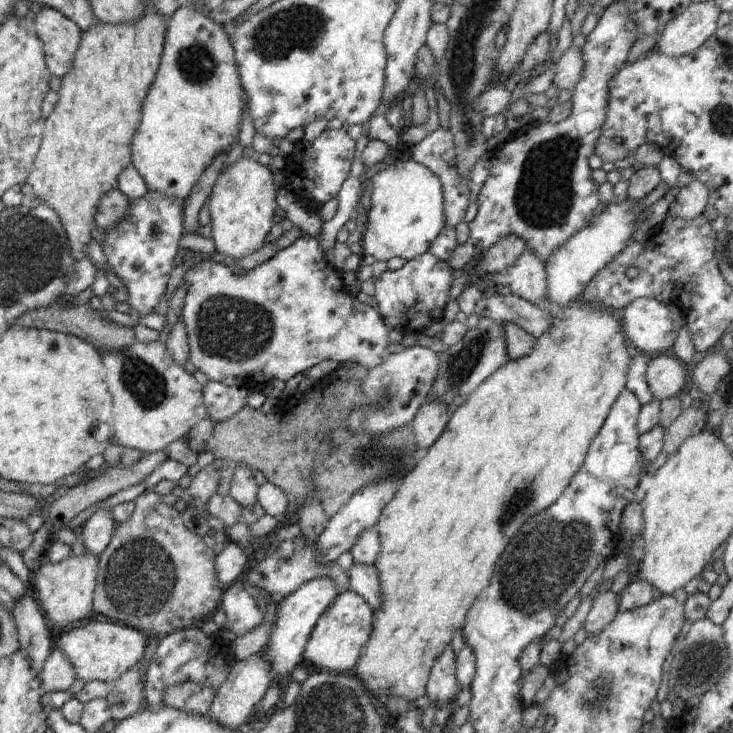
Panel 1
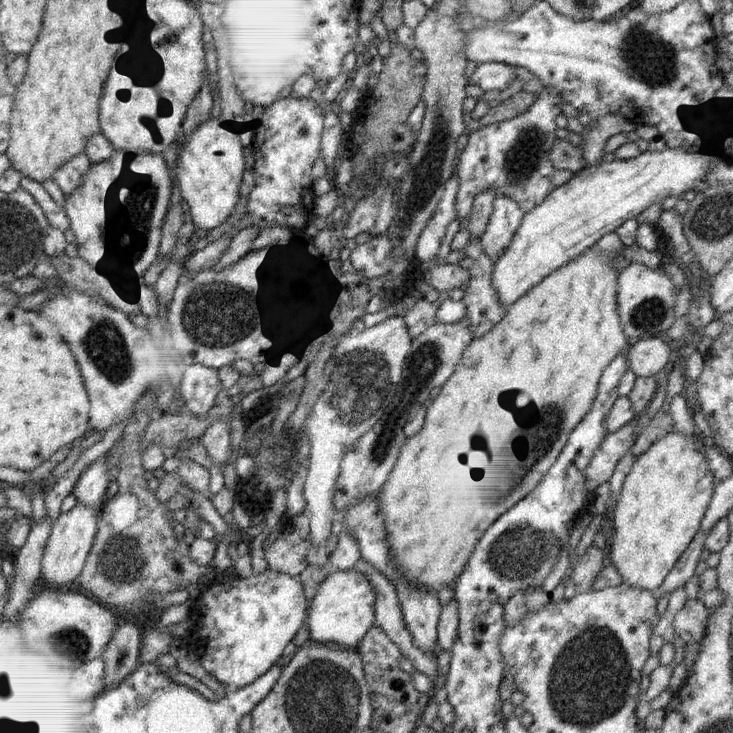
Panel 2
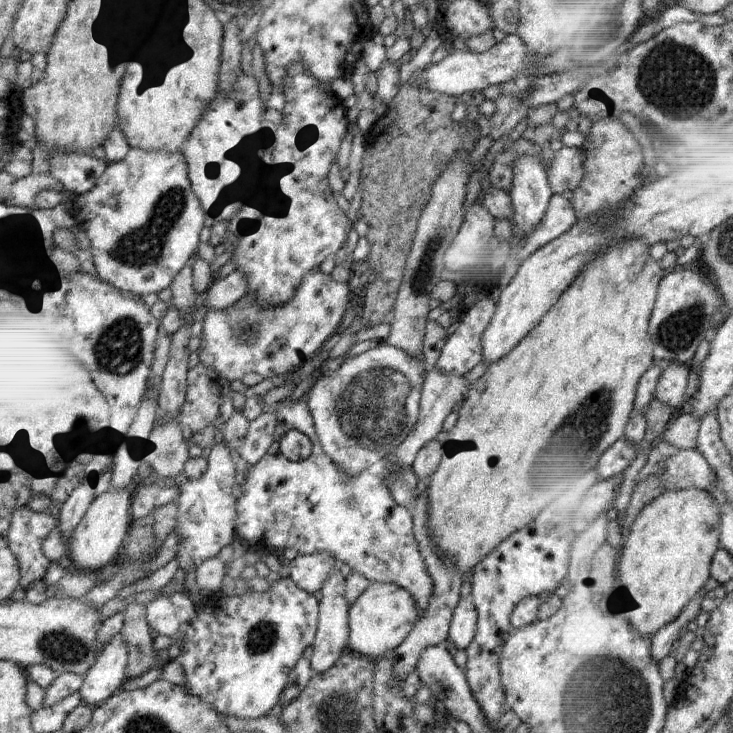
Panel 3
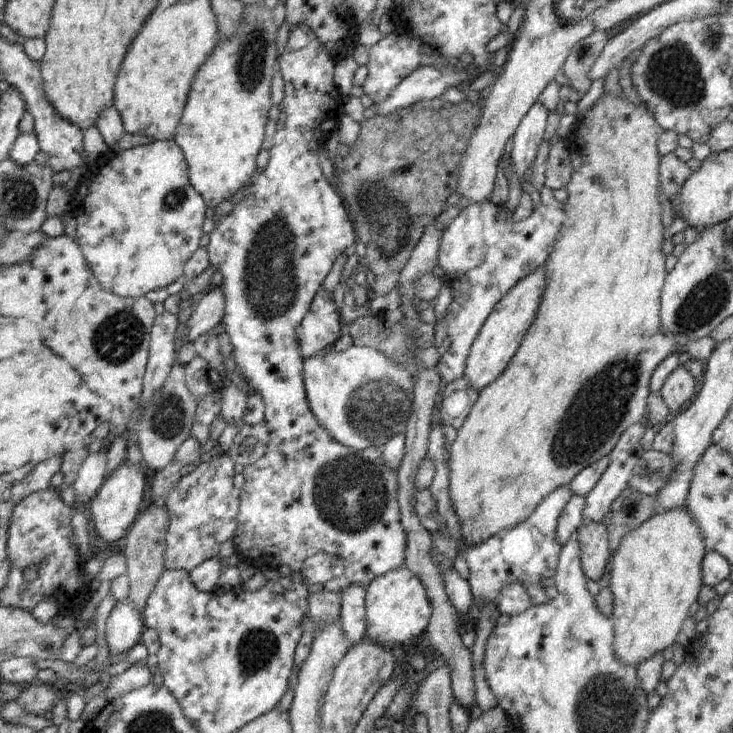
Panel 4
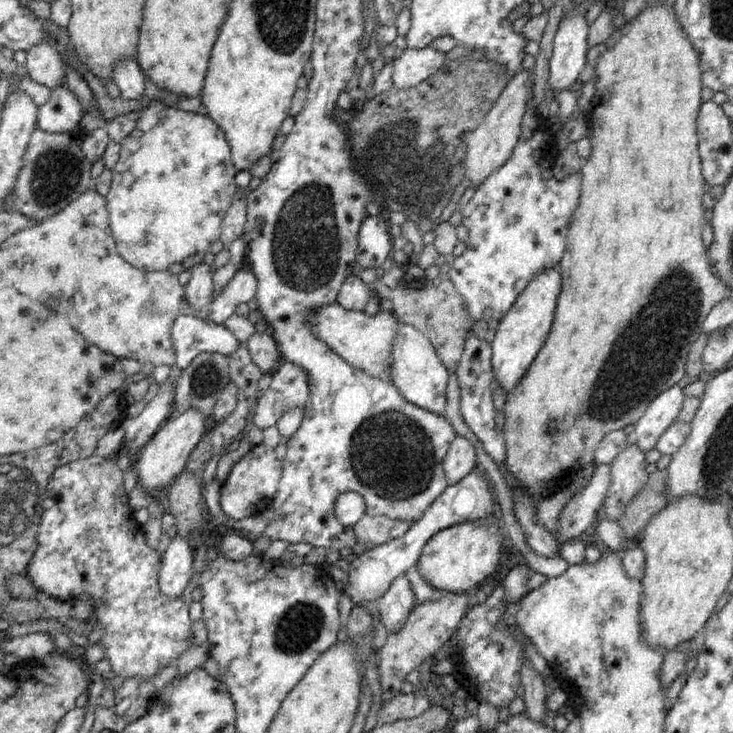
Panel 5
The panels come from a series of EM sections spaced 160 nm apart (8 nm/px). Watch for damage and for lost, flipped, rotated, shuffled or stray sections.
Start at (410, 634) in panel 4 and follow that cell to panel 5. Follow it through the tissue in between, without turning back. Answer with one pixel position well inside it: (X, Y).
(457, 560)

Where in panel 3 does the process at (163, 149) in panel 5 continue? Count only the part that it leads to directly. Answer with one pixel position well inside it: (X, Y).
(144, 223)

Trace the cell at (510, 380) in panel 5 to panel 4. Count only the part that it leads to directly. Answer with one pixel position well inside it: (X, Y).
(499, 339)

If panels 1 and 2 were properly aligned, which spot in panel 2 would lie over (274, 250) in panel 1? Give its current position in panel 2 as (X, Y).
(251, 233)

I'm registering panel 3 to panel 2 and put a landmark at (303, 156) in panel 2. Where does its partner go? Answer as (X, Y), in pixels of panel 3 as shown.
(327, 174)

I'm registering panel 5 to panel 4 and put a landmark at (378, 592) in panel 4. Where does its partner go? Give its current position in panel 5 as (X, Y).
(421, 558)

